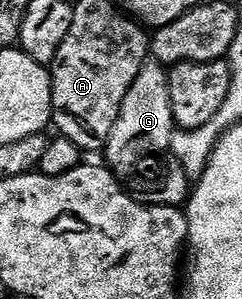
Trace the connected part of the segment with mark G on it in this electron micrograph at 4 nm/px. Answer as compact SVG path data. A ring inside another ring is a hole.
M150 59L139 71L135 83L131 83L131 91L127 91L123 107L119 107L119 119L115 119L115 127L111 127L109 142L103 150L104 164L112 169L118 178L126 179L125 177L132 175L133 168L144 157L153 157L156 153L168 154L174 132L169 69Z

